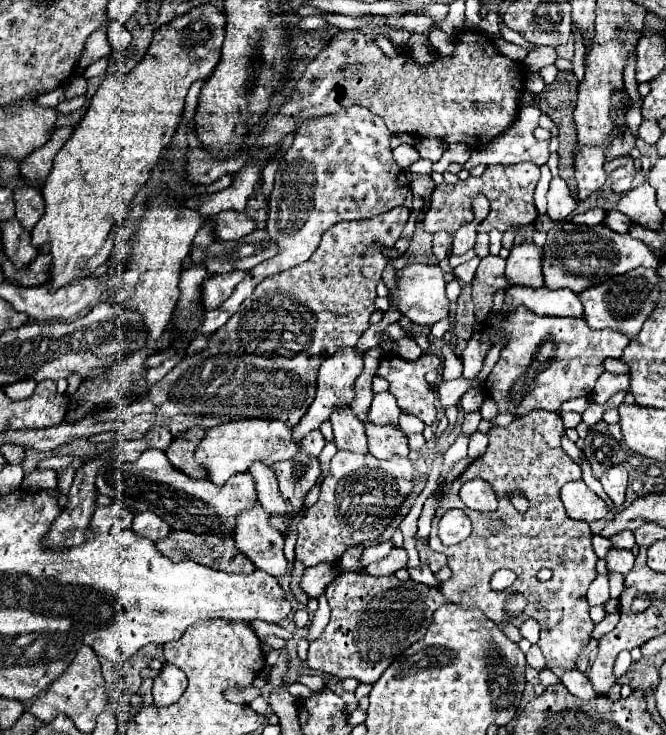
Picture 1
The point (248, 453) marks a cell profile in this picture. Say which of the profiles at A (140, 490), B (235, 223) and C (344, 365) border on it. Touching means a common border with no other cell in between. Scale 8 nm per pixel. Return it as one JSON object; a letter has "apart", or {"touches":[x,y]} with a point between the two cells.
{"A":{"touches":[227,481]},"B":"apart","C":{"touches":[291,438]}}

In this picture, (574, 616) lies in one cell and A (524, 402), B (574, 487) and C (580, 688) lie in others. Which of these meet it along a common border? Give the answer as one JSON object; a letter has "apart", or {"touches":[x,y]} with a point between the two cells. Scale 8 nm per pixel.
{"A":{"touches":[537,410]},"B":{"touches":[574,518]},"C":{"touches":[567,670]}}

